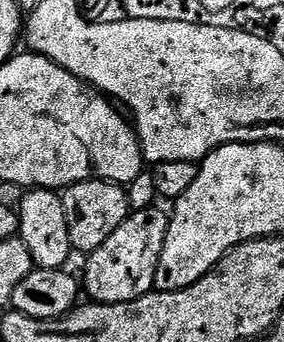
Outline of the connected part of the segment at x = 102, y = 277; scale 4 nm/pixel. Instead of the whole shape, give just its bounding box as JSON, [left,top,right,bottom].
[81,207,169,305]

